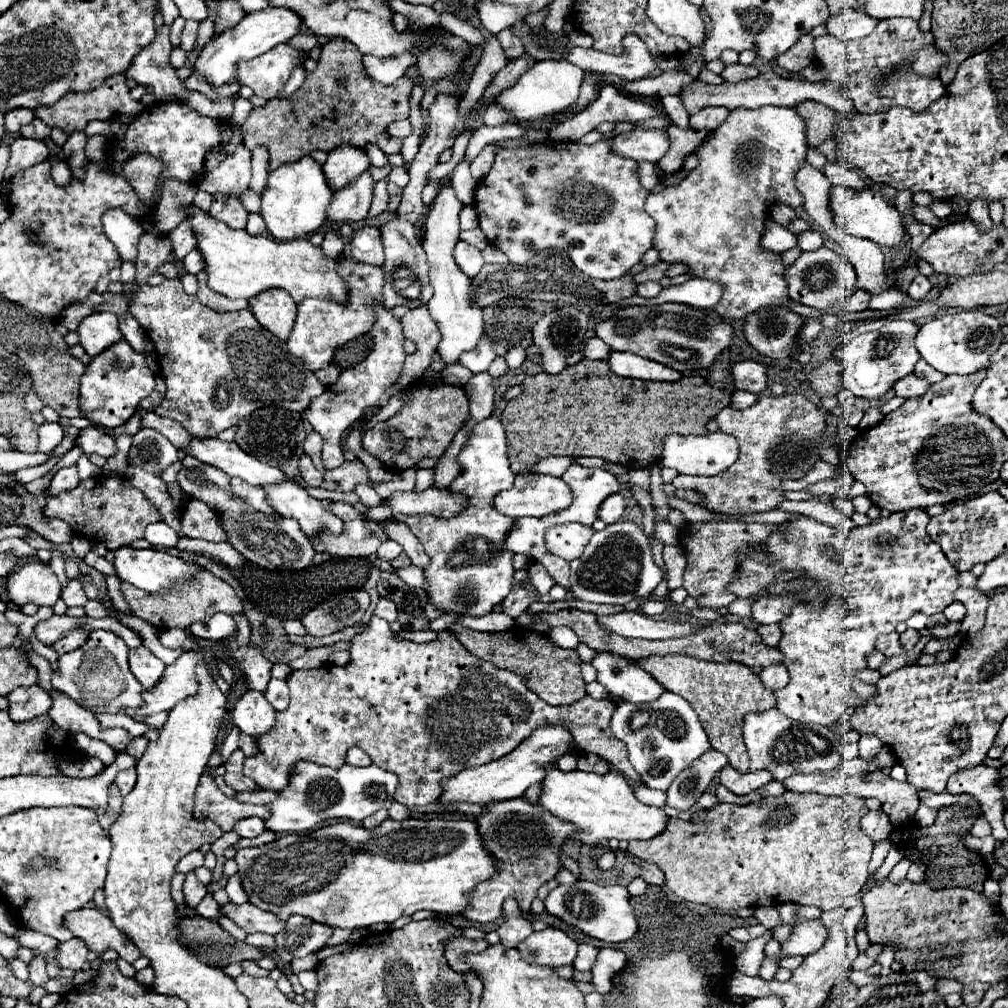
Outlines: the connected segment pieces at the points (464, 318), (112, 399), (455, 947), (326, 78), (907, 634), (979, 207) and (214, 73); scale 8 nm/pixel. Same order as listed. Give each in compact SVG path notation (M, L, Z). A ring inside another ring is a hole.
M451 184L443 186L427 214L425 236L423 236L423 248L429 260L429 284L433 286L433 298L425 306L441 332L437 354L445 366L457 364L463 352L475 350L475 346L479 344L483 336L483 310L477 304L475 286L459 270L457 262L453 260L453 246L459 240L459 232L461 232L459 230L459 210L461 210L461 202L455 198Z
M121 340L115 346L103 350L103 354L95 356L93 362L87 366L85 374L81 376L81 390L79 390L81 416L101 426L109 428L121 426L133 416L139 402L147 398L153 392L153 388L155 388L155 376L149 370L145 358L139 352L135 352L125 340Z
M453 936L453 938L447 938L447 942L443 944L443 950L445 950L445 958L453 970L469 972L469 966L461 960L461 952L481 952L487 946L489 944L485 940L469 940L465 936Z
M331 38L323 48L321 48L321 58L319 64L313 72L305 76L303 86L293 92L289 98L275 98L263 104L261 108L253 108L247 116L247 120L241 126L243 132L243 146L247 150L255 150L259 146L267 148L269 152L269 168L267 172L273 172L285 162L295 162L305 154L311 154L313 150L333 150L339 144L353 144L353 146L365 146L367 142L375 142L377 134L385 132L389 122L395 120L405 120L409 116L409 96L413 90L413 82L409 78L399 78L391 86L381 86L371 82L365 76L365 70L361 68L361 52L351 46L351 42L343 38ZM339 78L345 78L345 86L339 86Z
M907 628L907 630L901 634L901 644L903 644L903 648L905 648L905 650L911 650L911 648L919 642L919 638L921 638L921 634L919 634L917 630Z
M977 198L975 202L969 204L969 214L971 220L979 224L979 230L985 232L991 228L991 218L989 218L989 204L983 204L983 198Z
M271 8L271 10L259 10L255 14L247 14L237 26L221 32L219 36L211 36L209 42L199 52L197 60L191 66L191 74L199 74L211 88L219 88L223 84L237 80L237 62L245 58L255 58L277 44L285 42L287 38L295 36L301 28L301 18L287 8Z

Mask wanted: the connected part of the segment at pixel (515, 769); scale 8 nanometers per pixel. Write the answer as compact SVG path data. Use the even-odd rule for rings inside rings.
M551 726L551 728L539 728L535 730L535 734L531 734L529 738L525 738L513 752L509 752L507 756L493 760L491 764L483 764L477 768L465 768L459 774L445 778L441 782L441 796L439 796L439 804L441 806L451 806L457 802L469 802L469 804L491 804L491 802L503 802L503 800L513 800L523 796L523 792L533 786L539 784L543 780L543 764L547 762L557 762L559 756L563 754L571 754L571 734L563 728Z

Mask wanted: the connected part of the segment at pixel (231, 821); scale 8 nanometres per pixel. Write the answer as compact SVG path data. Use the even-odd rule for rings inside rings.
M209 768L201 776L199 794L195 798L195 814L199 814L199 818L211 818L213 822L219 822L221 830L225 832L231 830L239 818L257 816L261 820L267 820L271 816L267 806L245 804L245 802L225 796L213 782Z

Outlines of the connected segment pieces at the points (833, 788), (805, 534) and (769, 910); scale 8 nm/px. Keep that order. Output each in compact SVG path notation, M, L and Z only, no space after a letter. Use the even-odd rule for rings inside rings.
M863 758L843 760L839 768L827 770L827 772L813 772L813 774L793 774L785 782L785 788L791 792L815 792L823 796L843 796L853 794L861 798L877 798L881 802L881 810L889 816L893 826L901 826L909 822L915 816L915 810L919 806L919 792L909 782L893 780L891 776L885 776L873 762L867 762Z
M913 508L905 512L891 512L889 516L883 516L879 520L869 522L867 526L855 526L845 540L843 552L841 552L841 564L845 568L845 574L837 578L837 550L833 546L833 530L835 526L821 524L813 520L811 516L795 516L781 524L779 532L769 534L769 538L763 542L763 552L769 554L769 562L759 562L749 552L739 552L739 568L729 584L729 590L737 598L751 598L759 590L775 584L777 576L781 572L799 572L799 578L803 582L811 582L813 588L817 588L817 594L811 596L811 592L799 592L797 604L791 606L791 614L783 616L779 622L779 628L783 632L783 638L779 642L779 650L783 654L783 664L789 670L789 684L775 692L777 696L777 708L789 716L795 722L805 724L817 724L817 726L831 726L835 724L841 714L851 706L851 698L855 698L853 680L857 670L867 668L867 656L875 652L875 640L879 634L889 634L897 628L899 622L905 622L915 612L935 614L943 612L947 604L953 602L951 594L959 586L957 584L957 570L947 562L947 556L943 550L929 538L927 524L931 516L925 512L925 508Z
M775 906L755 908L755 918L757 918L765 928L775 928L775 926L779 926L780 924L779 912L777 912Z

